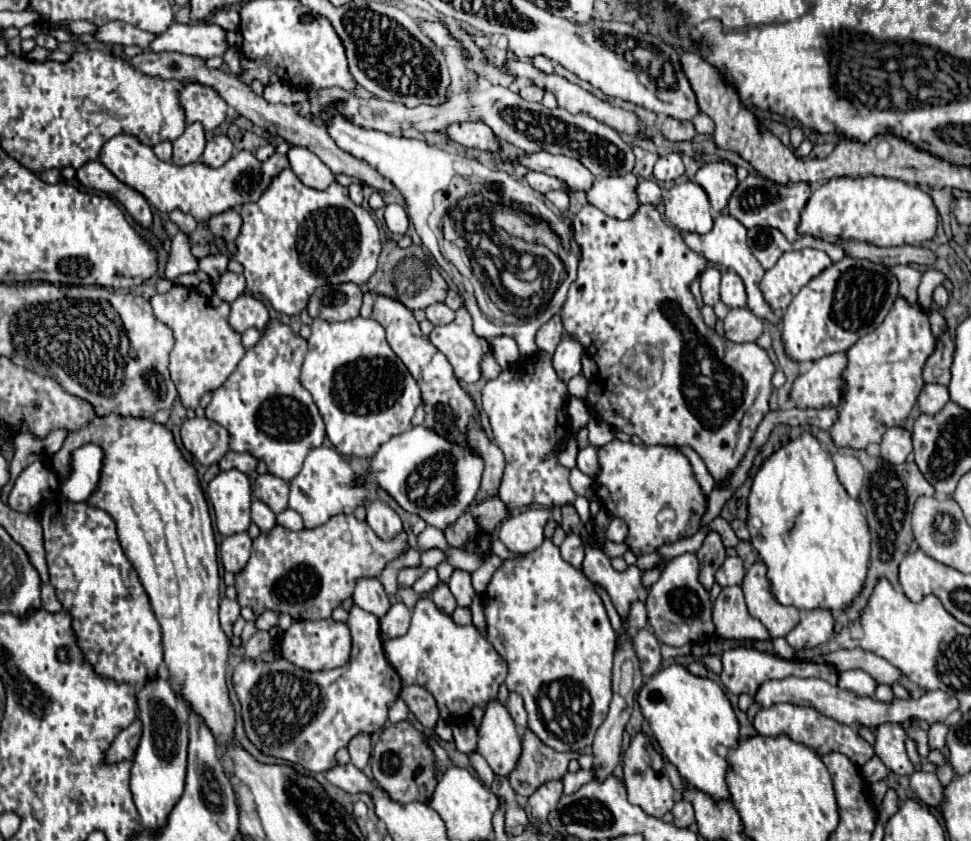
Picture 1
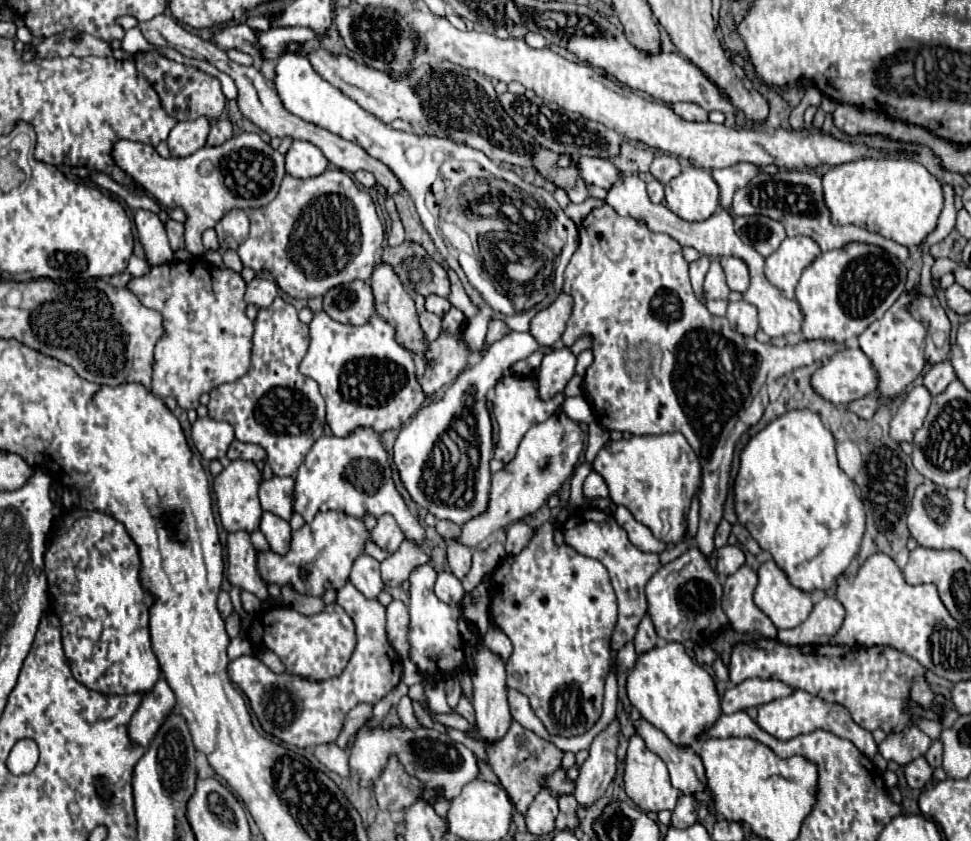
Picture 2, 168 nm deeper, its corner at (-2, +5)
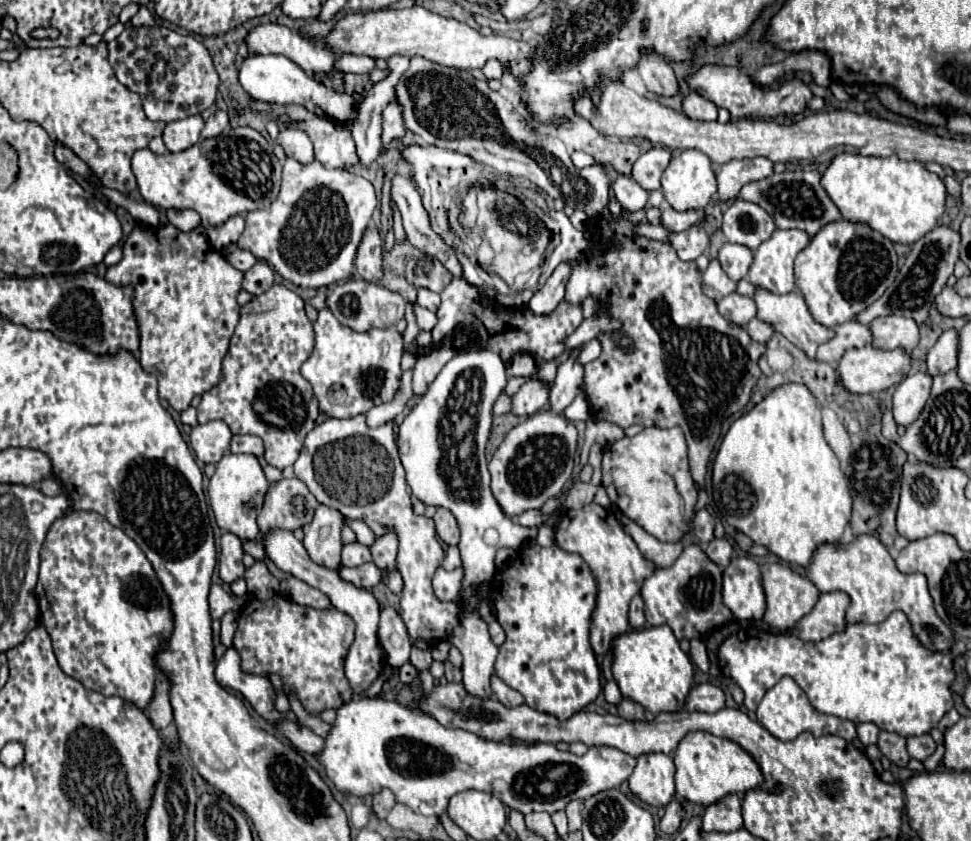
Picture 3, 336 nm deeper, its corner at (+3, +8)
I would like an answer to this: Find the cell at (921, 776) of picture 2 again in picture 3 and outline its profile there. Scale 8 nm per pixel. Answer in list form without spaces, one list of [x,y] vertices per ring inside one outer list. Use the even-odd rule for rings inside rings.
[[[881,732],[879,734],[879,742],[877,742],[879,750],[897,766],[907,766],[909,762],[909,754],[905,750],[905,738],[901,734],[895,732]]]

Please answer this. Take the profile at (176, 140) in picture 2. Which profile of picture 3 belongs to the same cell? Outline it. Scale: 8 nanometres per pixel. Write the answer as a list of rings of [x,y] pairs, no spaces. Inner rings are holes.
[[[199,114],[189,116],[185,120],[169,122],[163,130],[163,142],[165,142],[167,150],[169,152],[183,152],[183,150],[191,148],[193,144],[197,144],[203,126],[205,126],[205,122]]]

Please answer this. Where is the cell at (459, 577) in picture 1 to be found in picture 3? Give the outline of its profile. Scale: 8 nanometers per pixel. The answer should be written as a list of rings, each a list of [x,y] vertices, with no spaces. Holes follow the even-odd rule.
[[[437,508],[437,514],[433,516],[435,526],[437,526],[437,534],[441,536],[441,540],[449,546],[459,544],[459,526],[455,516],[447,510],[447,508]]]

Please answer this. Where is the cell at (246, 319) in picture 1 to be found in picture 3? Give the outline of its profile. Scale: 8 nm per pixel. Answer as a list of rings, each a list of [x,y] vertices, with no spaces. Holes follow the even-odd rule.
[[[257,260],[253,268],[243,274],[243,288],[253,296],[267,292],[273,286],[273,268],[263,260]]]

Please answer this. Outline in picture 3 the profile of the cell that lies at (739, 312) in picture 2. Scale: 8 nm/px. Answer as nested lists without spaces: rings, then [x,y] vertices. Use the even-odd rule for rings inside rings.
[[[737,292],[721,298],[717,306],[719,306],[721,316],[725,316],[729,322],[739,324],[739,326],[745,326],[757,314],[757,308],[755,308],[753,298],[741,296]]]

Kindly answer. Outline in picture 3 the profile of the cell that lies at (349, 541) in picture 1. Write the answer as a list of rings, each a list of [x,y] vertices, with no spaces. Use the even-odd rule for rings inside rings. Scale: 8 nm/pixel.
[[[319,506],[315,510],[313,522],[307,524],[305,530],[305,550],[313,556],[313,560],[325,568],[337,568],[341,564],[341,526],[345,518],[339,510]]]

